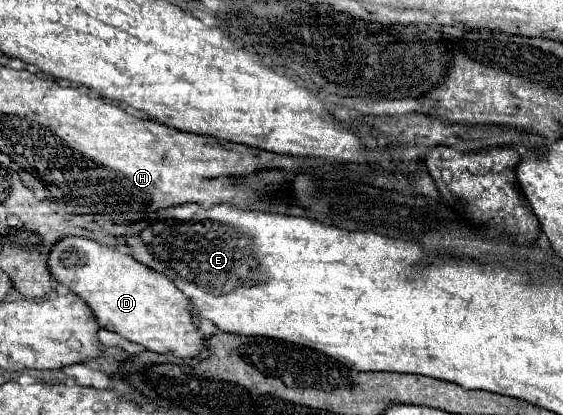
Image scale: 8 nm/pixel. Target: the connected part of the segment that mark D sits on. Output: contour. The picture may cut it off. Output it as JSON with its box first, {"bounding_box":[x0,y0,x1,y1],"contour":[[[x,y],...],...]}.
{"bounding_box":[49,236,207,358],"contour":[[[67,236],[51,250],[49,270],[61,284],[89,304],[105,330],[117,332],[151,352],[171,354],[175,358],[197,358],[207,348],[207,340],[199,334],[187,296],[169,278],[113,246]]]}

